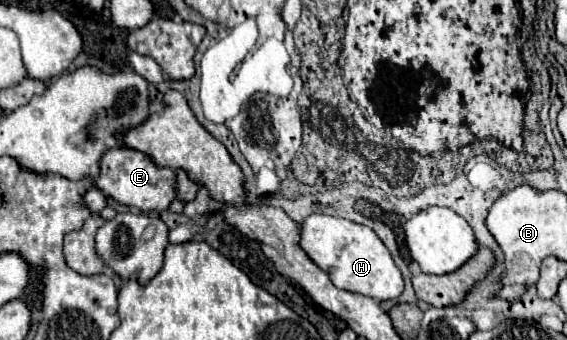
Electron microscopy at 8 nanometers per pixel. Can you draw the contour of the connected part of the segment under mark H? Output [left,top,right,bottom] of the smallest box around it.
[301,215,403,301]

